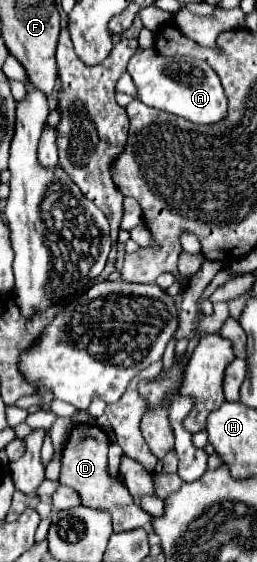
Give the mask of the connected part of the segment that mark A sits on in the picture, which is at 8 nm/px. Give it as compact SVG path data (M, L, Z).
M140 49L128 63L138 87L138 99L160 111L178 115L196 125L214 125L228 115L228 101L218 75L204 61L192 57L164 57L154 49Z

